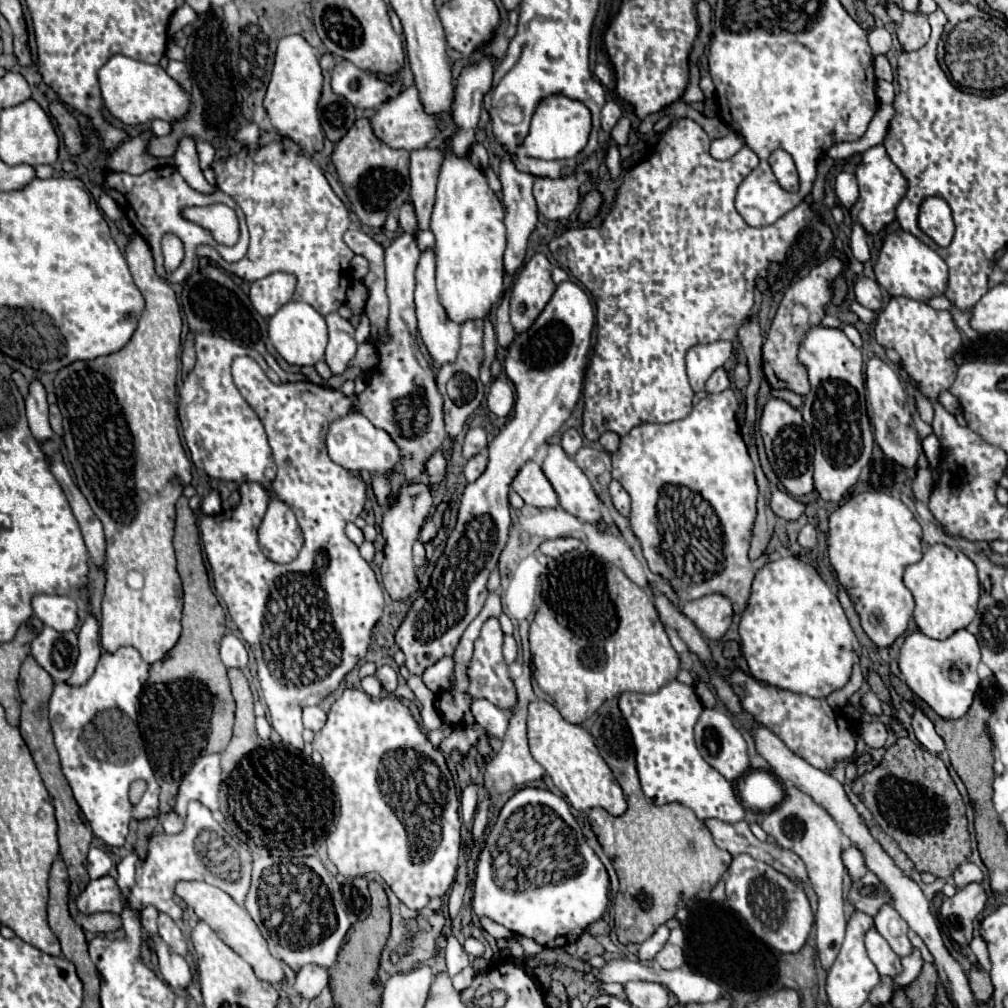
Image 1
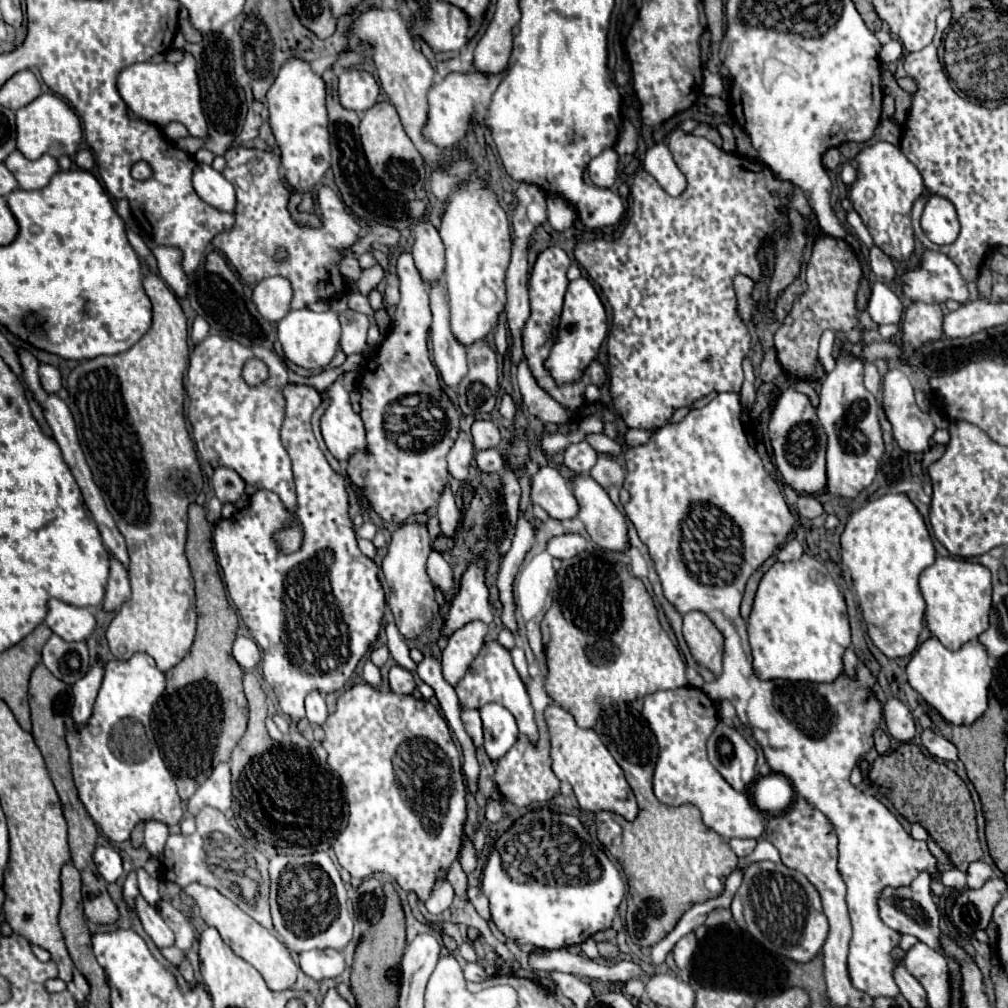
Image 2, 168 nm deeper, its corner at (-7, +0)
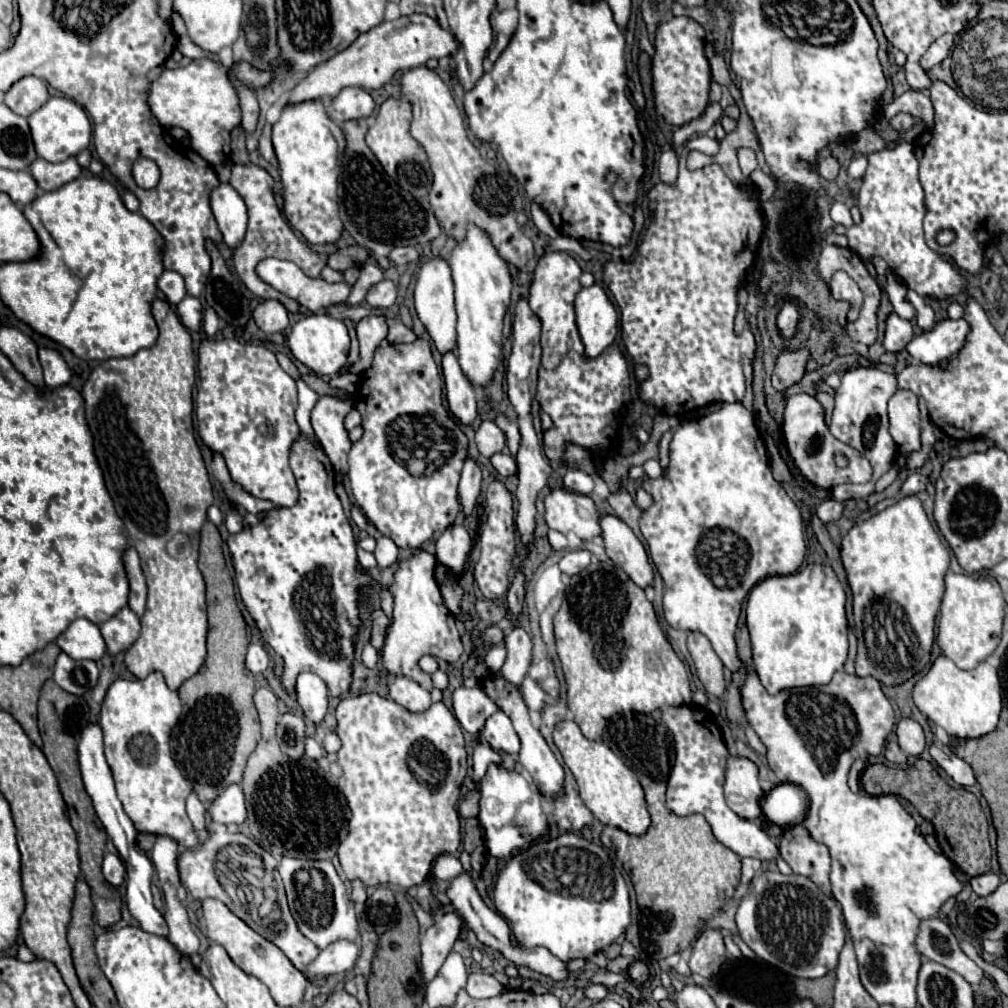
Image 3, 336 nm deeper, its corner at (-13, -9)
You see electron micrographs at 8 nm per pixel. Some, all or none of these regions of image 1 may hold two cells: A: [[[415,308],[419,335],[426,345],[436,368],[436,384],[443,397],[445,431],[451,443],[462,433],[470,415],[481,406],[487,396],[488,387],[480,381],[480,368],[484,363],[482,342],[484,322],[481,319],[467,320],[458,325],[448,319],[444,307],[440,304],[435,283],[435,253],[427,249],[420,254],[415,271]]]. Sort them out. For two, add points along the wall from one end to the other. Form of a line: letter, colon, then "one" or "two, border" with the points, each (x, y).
A: two, border (461, 326), (459, 332), (460, 345), (456, 357), (452, 362), (447, 362), (436, 369)

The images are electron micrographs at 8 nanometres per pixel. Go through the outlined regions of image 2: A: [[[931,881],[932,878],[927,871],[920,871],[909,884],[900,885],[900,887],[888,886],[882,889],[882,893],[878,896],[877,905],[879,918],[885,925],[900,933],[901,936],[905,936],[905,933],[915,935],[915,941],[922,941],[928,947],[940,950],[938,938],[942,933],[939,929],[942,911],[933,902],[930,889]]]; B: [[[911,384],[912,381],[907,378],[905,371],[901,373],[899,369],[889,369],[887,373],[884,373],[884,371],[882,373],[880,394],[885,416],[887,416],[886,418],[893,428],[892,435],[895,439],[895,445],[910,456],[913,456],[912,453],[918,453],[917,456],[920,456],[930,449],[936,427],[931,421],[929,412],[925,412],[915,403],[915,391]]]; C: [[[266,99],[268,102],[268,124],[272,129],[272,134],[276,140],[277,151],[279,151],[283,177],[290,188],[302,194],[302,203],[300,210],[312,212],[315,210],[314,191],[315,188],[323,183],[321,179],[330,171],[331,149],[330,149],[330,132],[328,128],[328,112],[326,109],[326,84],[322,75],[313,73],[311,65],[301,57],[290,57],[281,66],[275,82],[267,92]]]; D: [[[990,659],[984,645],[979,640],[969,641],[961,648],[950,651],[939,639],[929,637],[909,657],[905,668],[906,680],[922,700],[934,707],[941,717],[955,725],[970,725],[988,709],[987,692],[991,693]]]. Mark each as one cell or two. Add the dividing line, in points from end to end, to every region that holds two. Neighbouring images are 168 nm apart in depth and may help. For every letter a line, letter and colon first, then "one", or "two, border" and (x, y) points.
A: one
B: one
C: one
D: one

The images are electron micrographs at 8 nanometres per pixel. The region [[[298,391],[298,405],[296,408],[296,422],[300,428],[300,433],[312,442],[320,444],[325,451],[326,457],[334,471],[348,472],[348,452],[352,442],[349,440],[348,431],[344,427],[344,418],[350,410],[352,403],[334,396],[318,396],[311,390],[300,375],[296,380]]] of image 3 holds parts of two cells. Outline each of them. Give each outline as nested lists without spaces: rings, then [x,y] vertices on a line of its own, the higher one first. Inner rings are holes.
[[[301,375],[296,380],[296,386],[298,391],[296,422],[300,428],[300,433],[304,435],[309,442],[320,444],[310,422],[311,410],[313,409],[313,406],[315,406],[315,403],[317,403],[317,400],[319,400],[320,396],[307,386],[307,383],[303,380]]]
[[[320,396],[311,410],[310,422],[312,428],[334,471],[348,472],[348,452],[351,449],[352,442],[349,440],[348,431],[345,430],[344,418],[352,408],[350,401],[334,398],[334,396]]]

